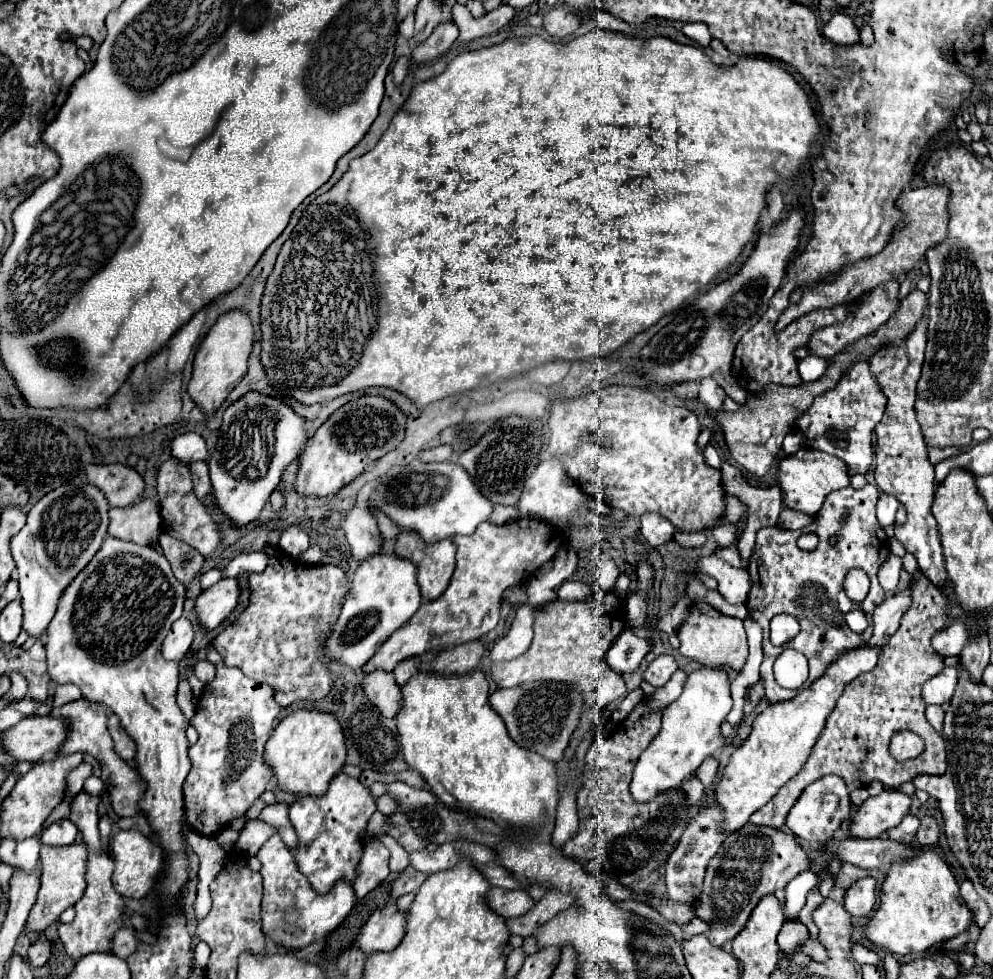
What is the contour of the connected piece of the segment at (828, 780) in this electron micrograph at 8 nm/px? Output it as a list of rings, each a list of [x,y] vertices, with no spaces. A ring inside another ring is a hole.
[[[829,775],[829,777],[821,777],[817,783],[811,783],[811,787],[803,791],[803,797],[799,797],[799,801],[795,803],[795,809],[791,809],[791,813],[787,815],[785,825],[799,839],[825,843],[825,841],[831,841],[839,825],[851,817],[851,811],[853,811],[853,805],[849,801],[849,791],[845,781],[841,777]]]

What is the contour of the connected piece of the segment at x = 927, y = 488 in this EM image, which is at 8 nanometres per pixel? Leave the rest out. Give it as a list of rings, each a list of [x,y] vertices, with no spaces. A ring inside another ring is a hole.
[[[927,317],[919,321],[911,337],[903,341],[903,345],[887,345],[881,353],[869,361],[871,373],[877,379],[881,393],[887,397],[887,409],[883,419],[875,427],[877,443],[875,443],[875,481],[883,493],[893,495],[899,503],[907,507],[907,523],[895,527],[895,539],[917,557],[917,565],[927,579],[935,585],[945,585],[947,573],[943,565],[943,551],[939,545],[939,531],[935,525],[935,517],[931,515],[933,499],[935,499],[935,485],[933,485],[933,465],[927,459],[927,445],[923,443],[919,423],[915,419],[915,387],[921,377],[923,369],[923,355],[925,355],[925,331],[927,331]]]

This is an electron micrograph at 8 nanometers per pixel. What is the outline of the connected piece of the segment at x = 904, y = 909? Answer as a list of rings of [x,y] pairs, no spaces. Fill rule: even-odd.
[[[923,851],[909,863],[891,865],[881,887],[881,905],[865,925],[865,933],[877,947],[895,955],[919,955],[959,933],[965,933],[971,925],[973,913],[959,895],[959,885],[949,865],[939,855]]]

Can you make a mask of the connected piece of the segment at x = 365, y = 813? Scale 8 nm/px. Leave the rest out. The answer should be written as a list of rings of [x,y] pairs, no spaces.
[[[337,773],[325,795],[319,797],[297,797],[297,801],[289,809],[291,825],[299,837],[297,861],[301,873],[307,875],[313,889],[319,893],[327,893],[335,881],[355,879],[355,867],[361,859],[363,845],[359,841],[359,833],[367,827],[369,817],[375,813],[375,799],[367,787],[345,773]]]

